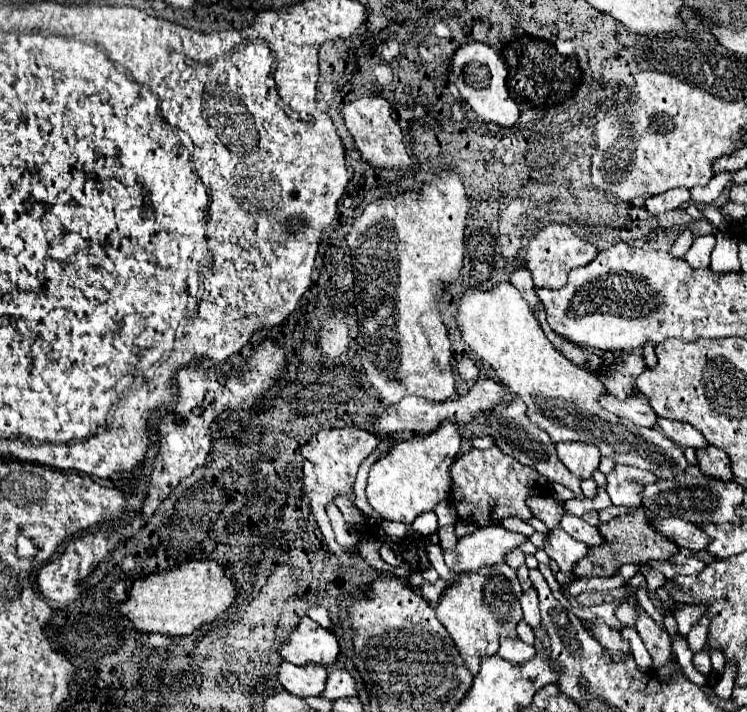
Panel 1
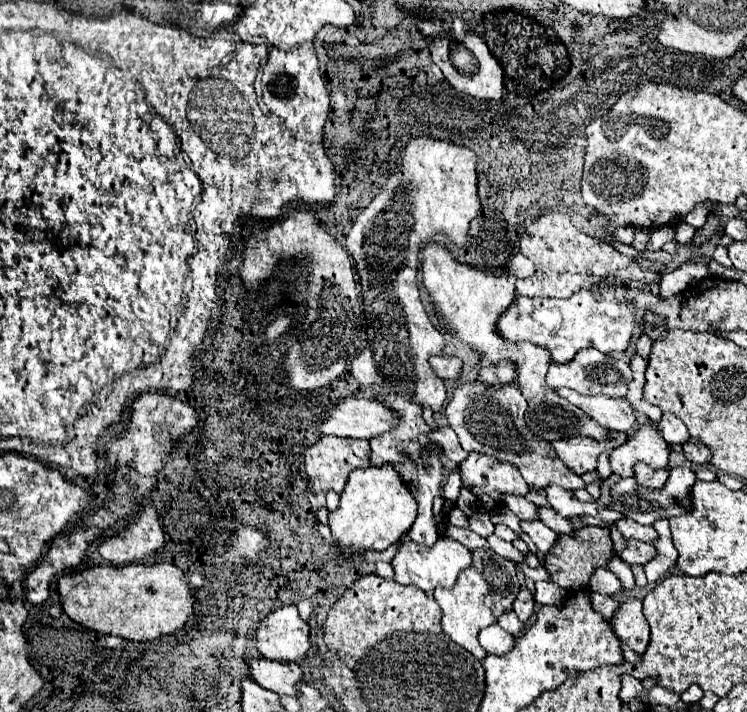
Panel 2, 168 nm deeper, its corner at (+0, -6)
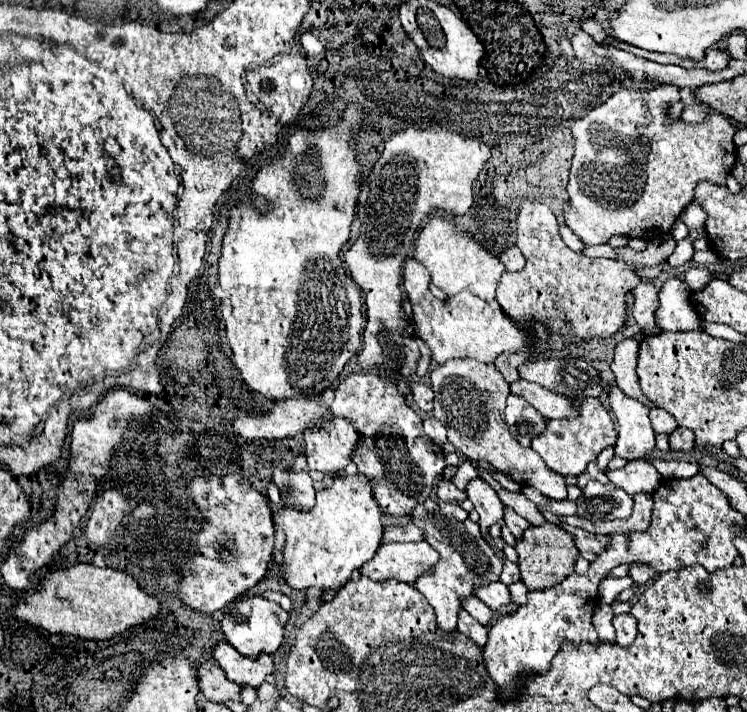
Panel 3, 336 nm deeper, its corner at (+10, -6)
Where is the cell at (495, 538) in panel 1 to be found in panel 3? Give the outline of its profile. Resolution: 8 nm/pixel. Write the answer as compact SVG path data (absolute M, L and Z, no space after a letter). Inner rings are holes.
M391 542L381 544L379 552L373 560L369 560L361 574L371 578L373 582L383 582L395 578L399 582L415 582L421 572L427 572L437 564L437 552L423 542Z

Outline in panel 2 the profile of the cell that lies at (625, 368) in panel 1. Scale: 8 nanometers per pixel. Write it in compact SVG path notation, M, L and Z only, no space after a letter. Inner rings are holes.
M587 348L587 350L581 350L571 362L567 364L557 364L553 362L551 368L549 368L549 374L547 374L547 384L551 388L571 388L571 390L577 390L579 394L585 394L585 396L597 396L597 394L605 394L609 398L625 398L625 392L627 392L627 386L629 382L633 380L631 376L631 368L627 362L623 360L613 360L611 356L607 354L601 354L599 350L595 348Z

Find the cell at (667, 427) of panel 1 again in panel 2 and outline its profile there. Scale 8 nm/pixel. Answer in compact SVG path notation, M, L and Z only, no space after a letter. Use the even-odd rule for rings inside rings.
M663 414L661 422L657 424L661 436L665 438L667 444L675 446L675 444L685 444L689 440L689 432L687 432L687 426L677 418L677 416L671 416L671 414Z

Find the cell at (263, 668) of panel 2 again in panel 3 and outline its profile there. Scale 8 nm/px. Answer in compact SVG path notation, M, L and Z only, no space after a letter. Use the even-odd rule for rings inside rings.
M221 642L213 648L213 658L235 684L249 684L259 688L263 680L273 674L273 658L269 654L259 654L257 658L241 656L227 642Z

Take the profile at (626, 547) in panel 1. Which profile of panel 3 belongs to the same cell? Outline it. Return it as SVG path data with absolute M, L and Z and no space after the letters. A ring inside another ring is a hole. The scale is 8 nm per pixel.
M545 522L541 526L529 526L523 536L515 540L515 550L519 554L517 566L521 570L521 582L527 586L529 592L547 590L561 584L569 574L573 574L573 564L579 554L571 536L551 522Z

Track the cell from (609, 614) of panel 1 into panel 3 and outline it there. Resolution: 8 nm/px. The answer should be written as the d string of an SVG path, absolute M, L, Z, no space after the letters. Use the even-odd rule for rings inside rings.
M619 614L613 618L613 626L617 630L617 644L629 646L637 636L637 620L633 614Z

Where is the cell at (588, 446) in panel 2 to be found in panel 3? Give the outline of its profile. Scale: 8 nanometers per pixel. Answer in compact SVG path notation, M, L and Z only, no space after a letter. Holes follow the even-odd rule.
M577 398L577 416L575 418L559 418L547 420L545 430L531 440L531 448L543 458L549 470L561 476L579 476L585 472L587 464L599 456L601 450L613 446L617 440L615 424L605 410L605 406L597 398Z

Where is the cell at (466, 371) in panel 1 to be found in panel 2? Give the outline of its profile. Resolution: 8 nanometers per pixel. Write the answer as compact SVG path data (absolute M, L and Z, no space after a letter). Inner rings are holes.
M431 356L431 358L429 358L429 364L431 364L431 368L435 370L435 374L437 374L439 378L443 378L443 380L445 380L445 378L447 378L447 380L457 378L462 369L461 360L455 358L455 356Z

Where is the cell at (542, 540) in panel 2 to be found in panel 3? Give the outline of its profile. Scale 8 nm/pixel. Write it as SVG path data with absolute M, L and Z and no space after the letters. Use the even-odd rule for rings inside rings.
M505 506L503 520L505 520L505 526L511 530L511 534L513 534L515 538L517 538L517 536L521 536L521 532L525 532L525 528L529 528L529 526L531 526L525 518L521 518L513 508L507 508L507 506Z

